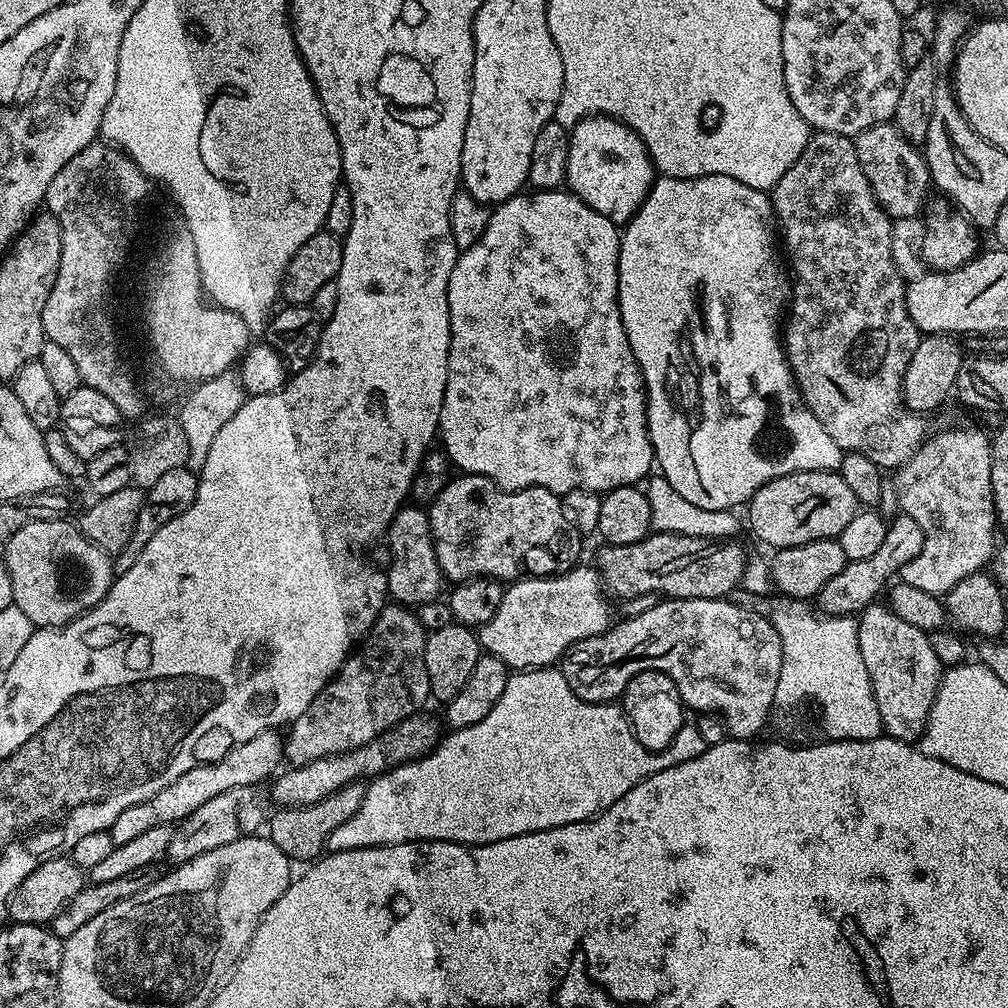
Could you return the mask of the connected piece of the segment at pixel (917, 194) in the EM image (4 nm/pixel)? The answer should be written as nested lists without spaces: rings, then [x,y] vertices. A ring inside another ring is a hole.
[[[891,123],[875,124],[855,137],[858,162],[866,174],[872,193],[881,208],[895,219],[915,217],[925,205],[924,195],[930,189],[928,161],[917,145],[909,144],[908,139]]]

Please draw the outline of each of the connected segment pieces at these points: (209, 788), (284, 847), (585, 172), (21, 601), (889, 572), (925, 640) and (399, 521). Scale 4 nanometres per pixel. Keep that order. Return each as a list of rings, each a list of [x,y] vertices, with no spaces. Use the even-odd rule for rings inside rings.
[[[265,730],[246,742],[235,744],[221,760],[213,760],[210,764],[197,764],[196,767],[186,770],[186,774],[174,778],[170,786],[158,790],[158,794],[154,794],[150,800],[138,802],[122,810],[122,814],[114,818],[110,826],[113,845],[131,842],[133,838],[138,838],[138,834],[146,834],[146,830],[154,830],[154,826],[159,824],[175,825],[186,819],[195,808],[202,806],[202,802],[210,802],[210,798],[218,798],[218,794],[226,790],[259,785],[259,780],[268,775],[271,777],[281,767],[279,764],[282,764],[283,750],[281,733]]]
[[[353,782],[342,786],[341,788],[337,789],[336,792],[332,792],[329,796],[324,797],[321,800],[314,801],[313,804],[297,804],[295,806],[277,807],[275,809],[277,812],[274,813],[273,816],[271,813],[270,819],[267,821],[266,835],[269,840],[272,840],[274,842],[274,846],[278,846],[278,850],[282,850],[284,853],[286,853],[286,855],[289,858],[289,861],[297,862],[296,860],[308,860],[308,859],[309,859],[308,861],[311,861],[313,858],[319,857],[321,853],[325,851],[329,834],[332,833],[334,830],[338,830],[338,826],[342,826],[342,822],[346,822],[358,810],[358,806],[360,805],[360,803],[362,802],[362,798],[364,797],[364,790],[365,790],[365,785],[363,783]]]
[[[589,114],[577,122],[568,138],[567,187],[583,204],[598,210],[618,226],[631,220],[652,188],[654,165],[640,135],[611,116]]]
[[[67,519],[35,520],[29,524],[21,523],[20,529],[13,531],[3,545],[2,562],[10,574],[12,587],[12,603],[37,629],[63,628],[72,620],[91,610],[100,599],[107,594],[112,586],[114,571],[112,572],[113,557],[94,542],[84,537],[83,532],[75,523]]]
[[[896,514],[896,517],[888,524],[886,538],[882,538],[882,546],[878,546],[878,550],[874,550],[874,554],[870,554],[870,558],[845,563],[841,572],[834,574],[834,578],[830,578],[830,582],[826,582],[822,586],[822,590],[818,593],[819,611],[829,616],[852,616],[859,613],[875,597],[872,595],[880,587],[883,589],[899,573],[903,564],[918,555],[922,550],[923,541],[922,526],[918,526],[918,522],[914,522],[914,518]]]
[[[869,603],[858,616],[856,633],[862,662],[866,662],[870,674],[883,731],[894,740],[912,742],[923,733],[928,723],[932,699],[940,685],[942,665],[938,654],[934,654],[929,633],[918,626],[910,626],[910,622],[902,622],[891,608],[876,603]]]
[[[420,506],[408,507],[401,507],[386,529],[388,552],[392,555],[388,564],[388,592],[395,603],[421,606],[437,599],[442,573],[432,545],[432,532],[428,529],[427,511]]]

